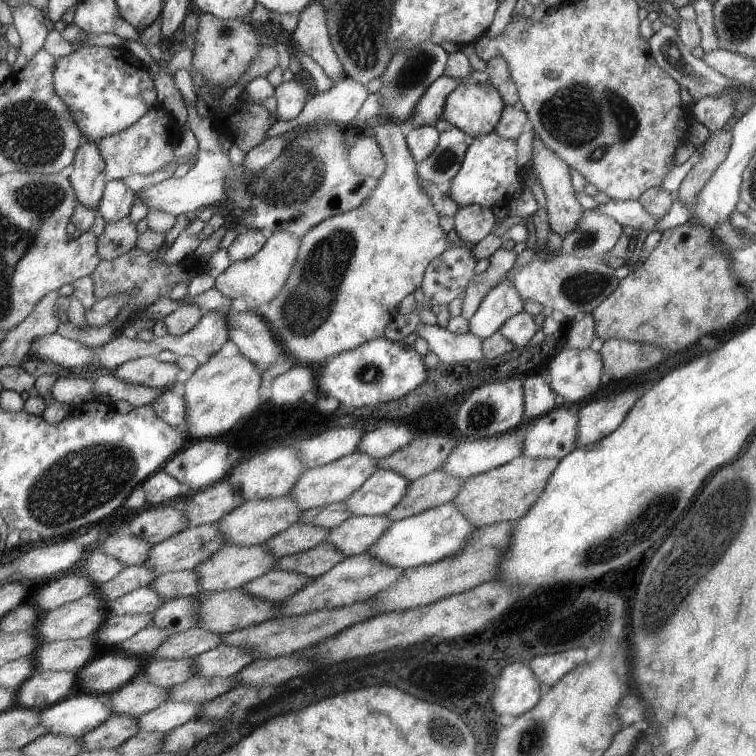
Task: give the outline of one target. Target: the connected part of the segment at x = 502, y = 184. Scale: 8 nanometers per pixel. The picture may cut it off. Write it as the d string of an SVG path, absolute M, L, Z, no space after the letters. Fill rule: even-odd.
M492 132L485 137L476 137L469 146L461 170L453 178L448 194L459 204L457 209L473 204L493 208L494 202L508 205L522 191L522 184L524 180L516 164L516 140L506 140L502 135Z

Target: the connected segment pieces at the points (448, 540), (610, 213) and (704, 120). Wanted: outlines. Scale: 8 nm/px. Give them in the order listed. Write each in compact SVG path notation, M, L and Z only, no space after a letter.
M453 502L446 503L394 521L373 546L370 546L367 553L382 564L405 571L410 567L432 564L452 556L465 547L466 540L477 530Z
M610 199L609 202L598 205L593 211L608 218L612 217L623 227L628 226L647 232L652 232L658 225L664 223L648 214L638 199L629 201Z
M705 96L691 105L691 114L695 122L715 133L731 125L734 109L735 99Z

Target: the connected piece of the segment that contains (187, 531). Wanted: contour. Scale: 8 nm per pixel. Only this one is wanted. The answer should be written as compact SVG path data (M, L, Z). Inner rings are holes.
M214 523L188 526L177 535L150 547L143 565L157 575L172 571L192 571L226 544L225 537Z

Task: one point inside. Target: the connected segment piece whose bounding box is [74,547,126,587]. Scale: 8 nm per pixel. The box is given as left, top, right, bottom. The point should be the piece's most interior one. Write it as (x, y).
(99, 568)

